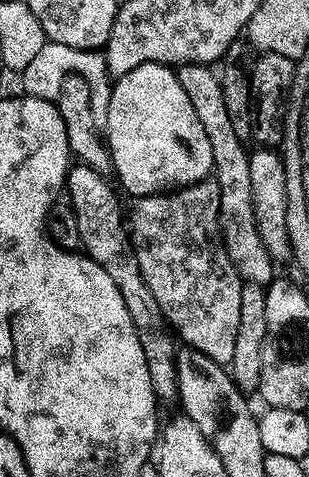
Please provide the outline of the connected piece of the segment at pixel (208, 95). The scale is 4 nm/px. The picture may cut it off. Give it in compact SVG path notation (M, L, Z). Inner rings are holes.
M187 64L178 67L176 75L198 112L207 138L210 139L211 155L214 158L212 179L216 180L223 190L229 188L248 190L251 186L251 153L245 149L248 147L239 138L239 134L235 134L235 126L231 126L231 114L227 114L227 106L223 102L223 90L221 84L215 82L213 68L209 64Z

